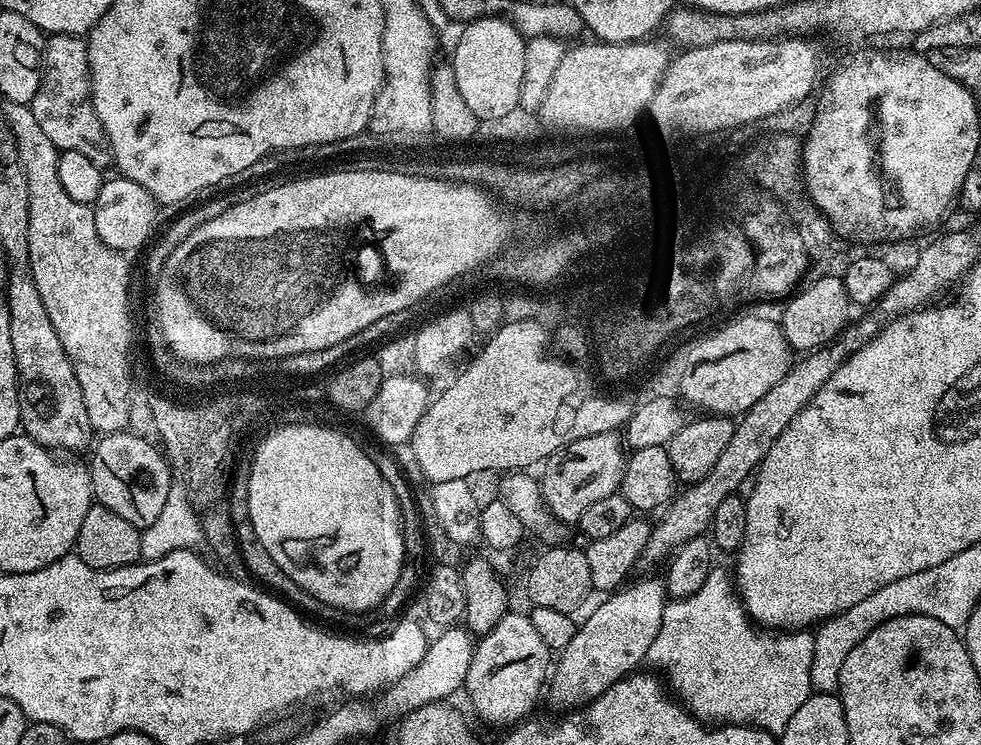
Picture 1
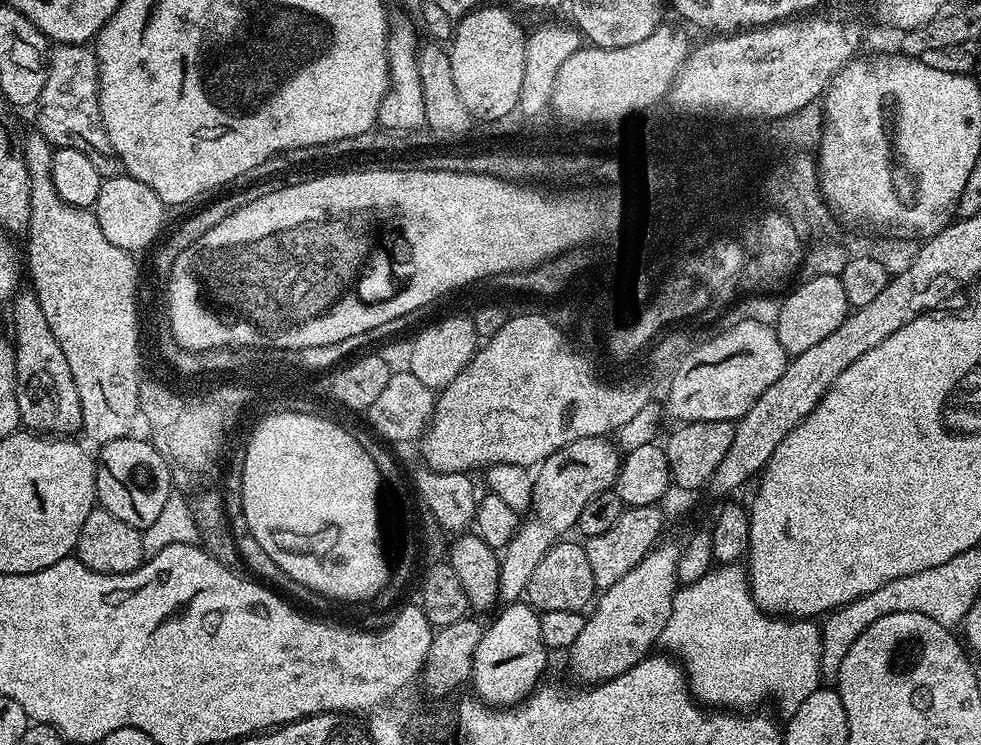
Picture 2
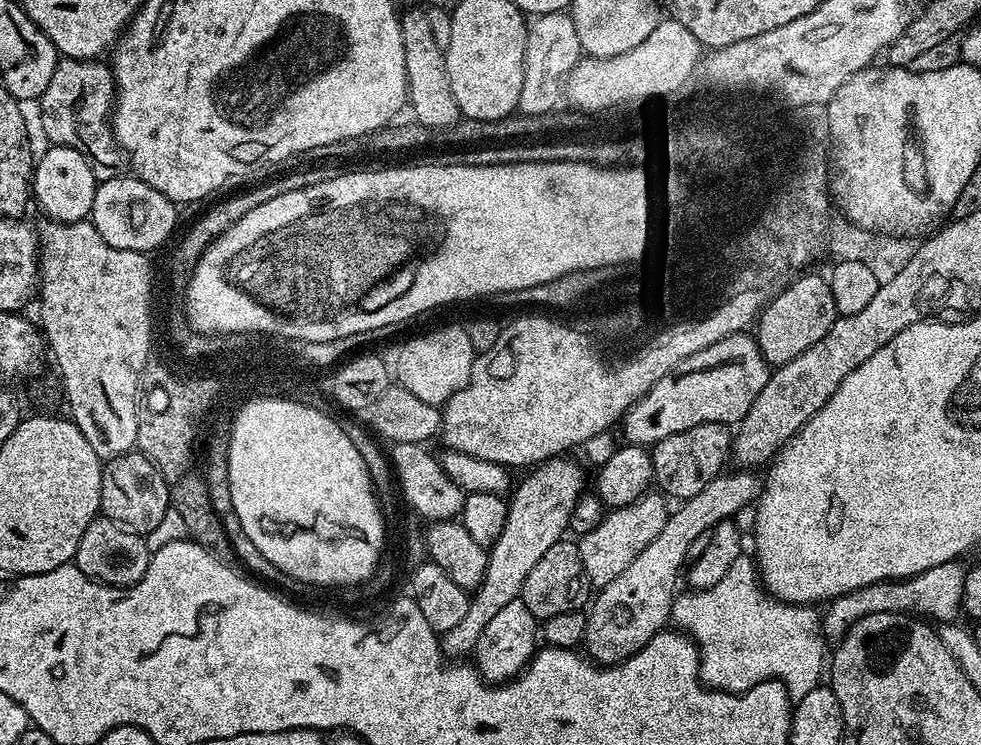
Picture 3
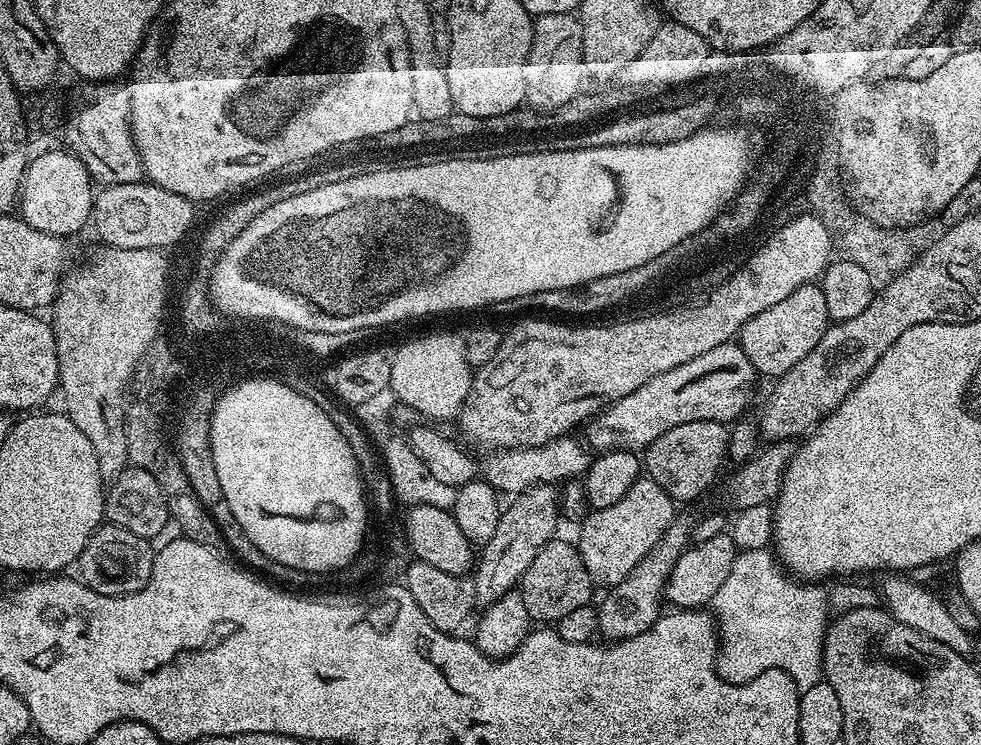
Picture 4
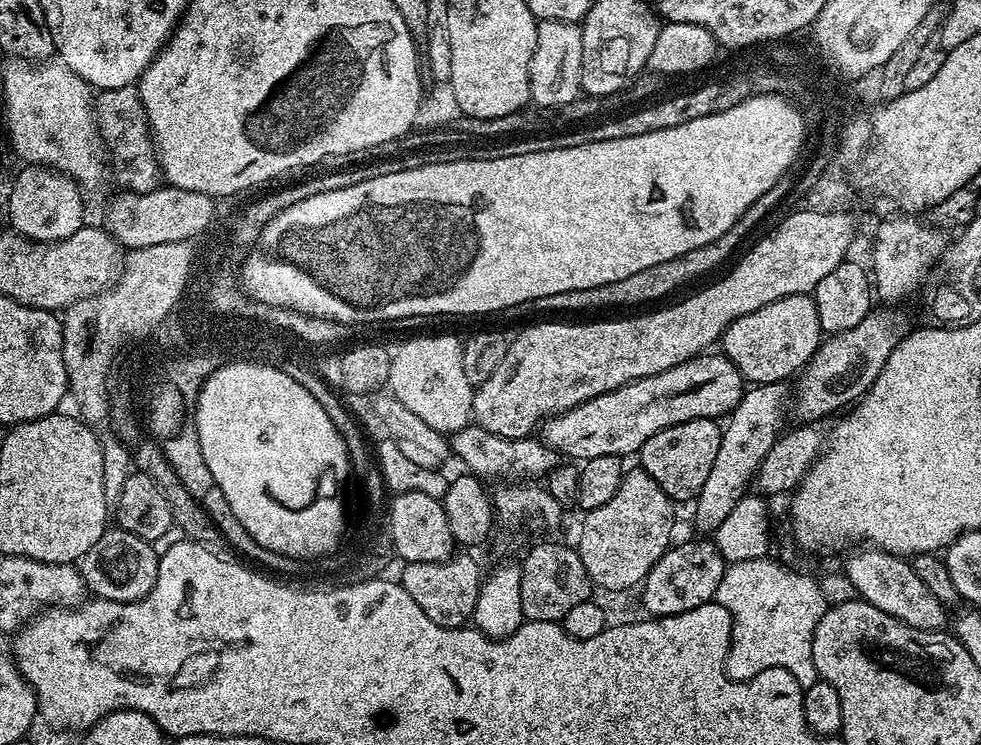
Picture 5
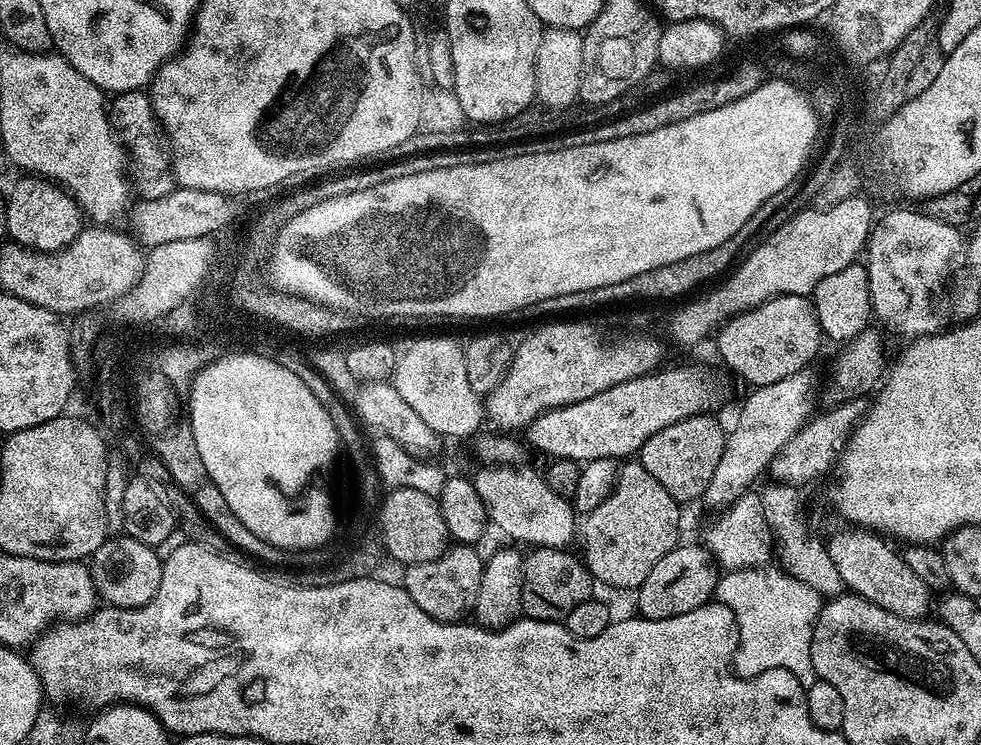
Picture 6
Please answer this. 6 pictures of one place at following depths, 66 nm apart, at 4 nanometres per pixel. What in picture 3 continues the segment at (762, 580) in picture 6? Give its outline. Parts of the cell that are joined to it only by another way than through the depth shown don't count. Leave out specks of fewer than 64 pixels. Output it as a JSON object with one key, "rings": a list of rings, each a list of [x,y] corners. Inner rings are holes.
{"rings":[[[742,554],[714,586],[681,591],[672,602],[670,620],[679,631],[696,641],[700,650],[700,678],[707,687],[718,692],[739,694],[761,684],[763,680],[780,680],[793,701],[798,701],[817,688],[821,683],[820,675],[826,672],[826,635],[821,613],[816,611],[815,607],[791,604],[770,595],[761,581],[755,559]]]}

